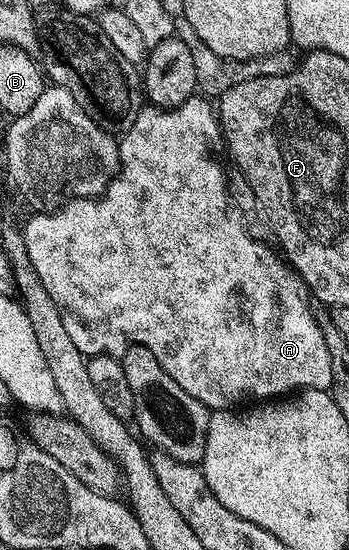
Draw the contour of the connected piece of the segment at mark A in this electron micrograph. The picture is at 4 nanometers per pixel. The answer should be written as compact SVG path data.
M202 95L190 96L181 106L166 110L154 106L140 107L133 126L118 141L119 171L101 196L68 200L63 207L53 212L28 215L27 225L24 223L21 231L25 238L25 250L29 250L29 262L33 262L33 270L37 270L41 286L45 286L49 298L53 298L58 306L61 322L65 322L69 338L84 356L90 358L115 354L126 344L145 346L157 354L157 362L165 366L165 374L169 374L169 378L173 378L173 382L177 382L185 394L193 394L193 398L197 398L197 402L209 410L231 410L244 402L267 402L272 398L286 397L296 390L330 389L333 366L329 362L329 346L325 344L325 334L316 320L316 313L307 305L307 285L274 247L271 249L269 245L254 240L235 217L228 173L223 173L222 166L211 153L211 143L218 141L220 136L216 109L212 101Z

